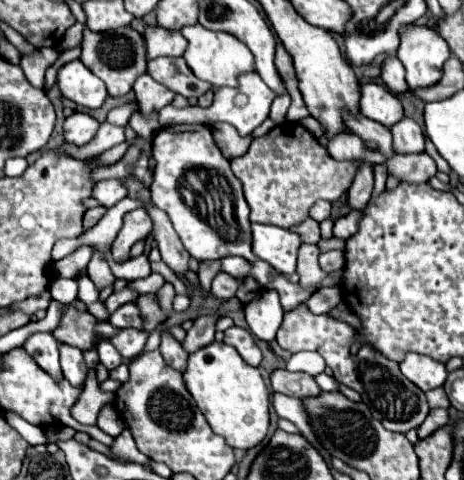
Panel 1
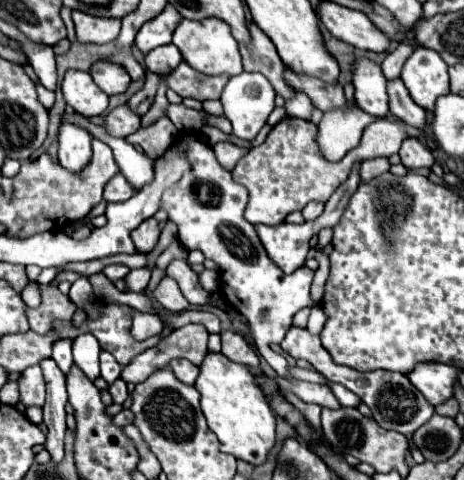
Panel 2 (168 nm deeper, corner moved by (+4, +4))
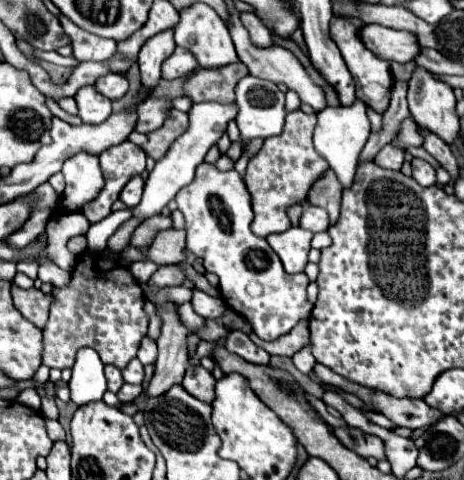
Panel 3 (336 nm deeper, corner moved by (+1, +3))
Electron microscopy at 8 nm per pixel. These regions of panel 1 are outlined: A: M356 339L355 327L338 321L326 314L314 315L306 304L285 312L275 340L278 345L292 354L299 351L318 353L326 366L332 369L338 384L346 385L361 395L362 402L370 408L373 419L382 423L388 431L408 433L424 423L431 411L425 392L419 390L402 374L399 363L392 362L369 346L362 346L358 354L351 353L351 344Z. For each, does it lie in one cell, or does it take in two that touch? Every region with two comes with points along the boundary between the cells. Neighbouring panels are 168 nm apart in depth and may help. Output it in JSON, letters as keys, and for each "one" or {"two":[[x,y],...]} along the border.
{"A":"one"}

